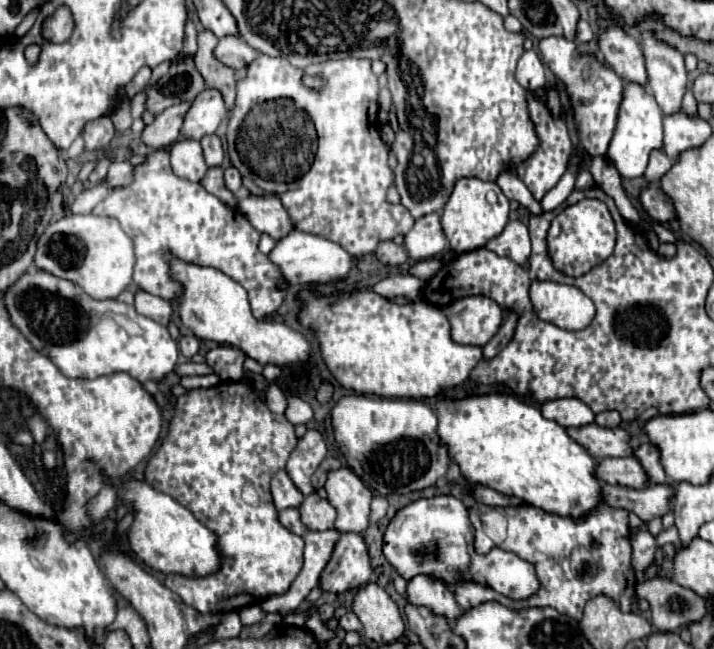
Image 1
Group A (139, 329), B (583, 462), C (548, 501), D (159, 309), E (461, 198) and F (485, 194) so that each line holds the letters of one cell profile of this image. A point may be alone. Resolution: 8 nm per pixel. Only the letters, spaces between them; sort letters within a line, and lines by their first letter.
A
B C
D
E F

